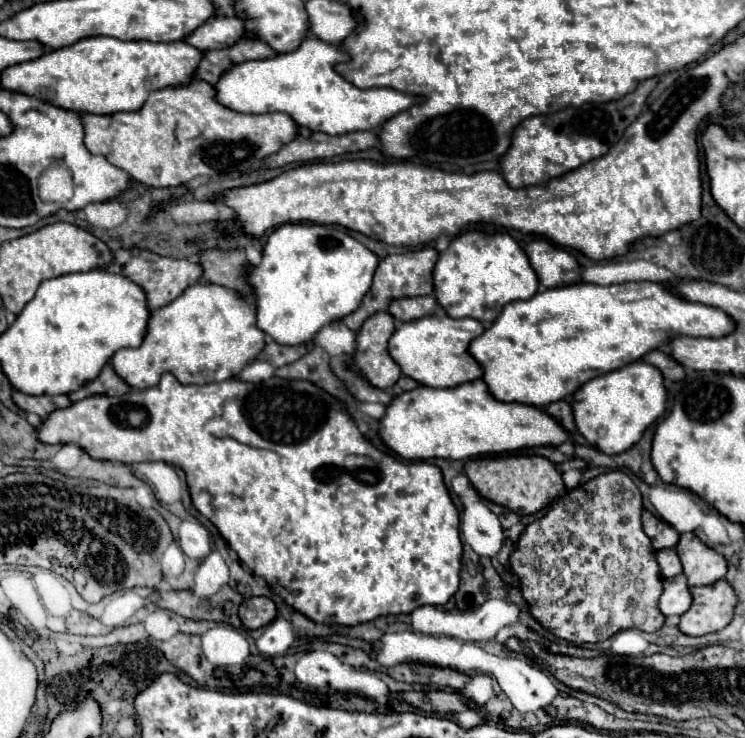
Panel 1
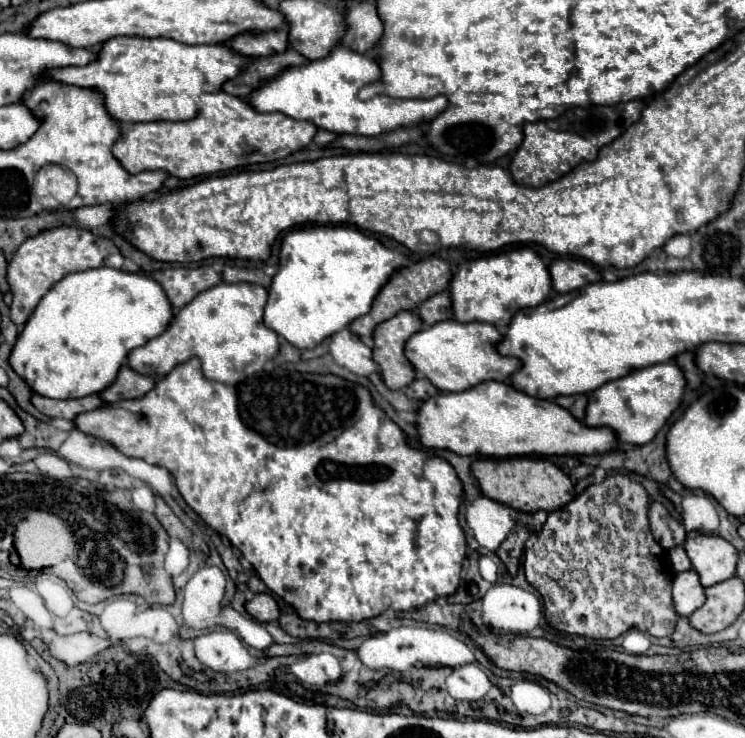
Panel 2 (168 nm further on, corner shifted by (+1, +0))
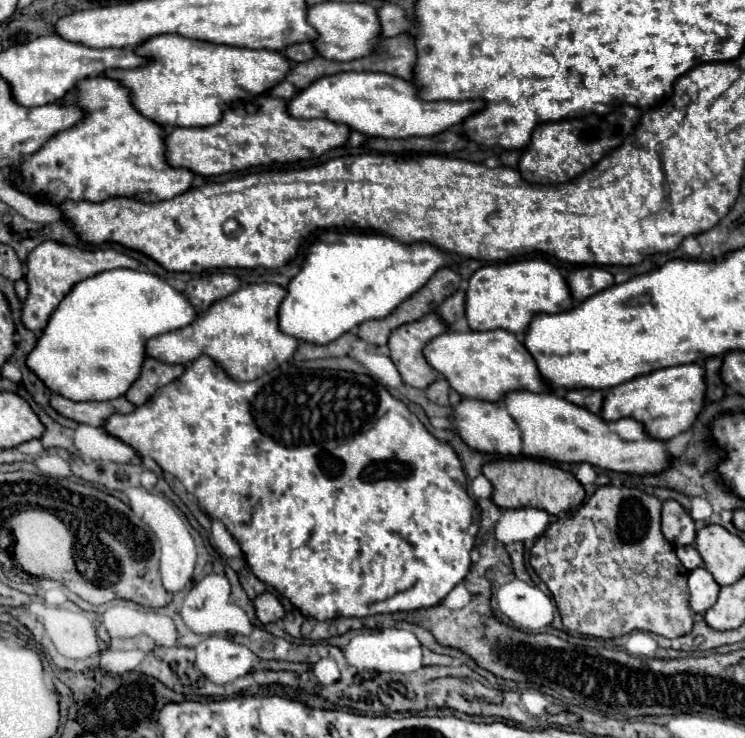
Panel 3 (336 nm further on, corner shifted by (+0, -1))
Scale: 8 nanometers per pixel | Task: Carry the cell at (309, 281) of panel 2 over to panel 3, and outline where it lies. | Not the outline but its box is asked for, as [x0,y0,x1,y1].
[280,231,446,345]

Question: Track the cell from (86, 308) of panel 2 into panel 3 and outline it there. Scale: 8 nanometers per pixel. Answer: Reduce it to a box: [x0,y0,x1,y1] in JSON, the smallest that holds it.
[28,269,198,401]

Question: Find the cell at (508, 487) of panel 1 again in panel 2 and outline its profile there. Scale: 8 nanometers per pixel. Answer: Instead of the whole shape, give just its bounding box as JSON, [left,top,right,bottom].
[471,458,575,514]

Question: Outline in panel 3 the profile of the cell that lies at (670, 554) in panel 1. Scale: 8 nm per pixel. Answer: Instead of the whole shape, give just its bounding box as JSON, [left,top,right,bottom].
[676,545,702,571]

